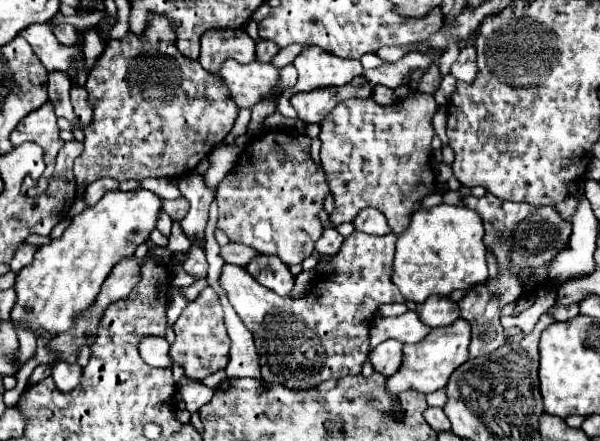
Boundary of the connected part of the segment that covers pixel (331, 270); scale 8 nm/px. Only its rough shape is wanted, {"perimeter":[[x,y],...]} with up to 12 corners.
{"perimeter":[[355,231],[319,257],[319,295],[279,297],[241,265],[219,285],[263,381],[359,375],[397,235]]}

